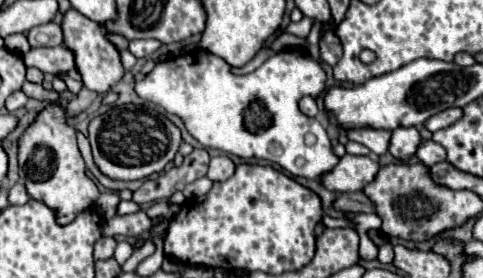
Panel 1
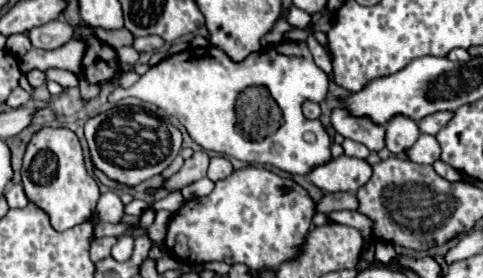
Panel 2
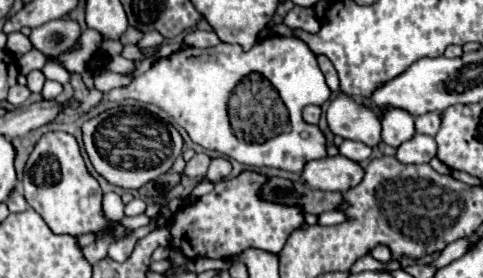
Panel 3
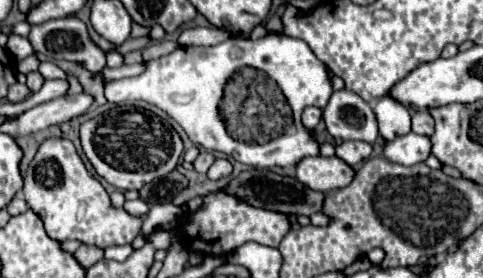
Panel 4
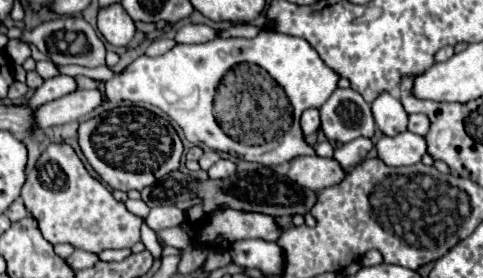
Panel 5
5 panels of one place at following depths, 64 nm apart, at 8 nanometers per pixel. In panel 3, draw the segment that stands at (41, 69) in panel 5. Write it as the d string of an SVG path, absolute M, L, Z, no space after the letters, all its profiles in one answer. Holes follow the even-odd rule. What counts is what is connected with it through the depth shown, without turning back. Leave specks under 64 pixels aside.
M48 62L48 64L42 68L42 74L44 74L48 80L56 80L56 82L60 82L60 84L70 82L68 70L64 70L64 68L62 68L60 64L56 64L56 62Z

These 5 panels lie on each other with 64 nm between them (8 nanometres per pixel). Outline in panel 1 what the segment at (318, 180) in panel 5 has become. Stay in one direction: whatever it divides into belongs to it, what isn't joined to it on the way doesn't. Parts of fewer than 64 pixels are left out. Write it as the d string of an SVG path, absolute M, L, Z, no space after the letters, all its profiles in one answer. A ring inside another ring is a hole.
M344 154L330 172L320 176L320 184L332 192L362 190L374 180L378 168L378 162L370 156Z

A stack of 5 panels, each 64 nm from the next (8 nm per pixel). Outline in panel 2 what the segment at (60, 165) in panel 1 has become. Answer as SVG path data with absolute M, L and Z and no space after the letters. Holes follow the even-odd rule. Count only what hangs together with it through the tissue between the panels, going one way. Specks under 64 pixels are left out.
M44 128L28 144L22 166L22 186L32 204L44 210L54 230L64 232L94 218L100 198L98 182L86 172L82 146L72 130Z

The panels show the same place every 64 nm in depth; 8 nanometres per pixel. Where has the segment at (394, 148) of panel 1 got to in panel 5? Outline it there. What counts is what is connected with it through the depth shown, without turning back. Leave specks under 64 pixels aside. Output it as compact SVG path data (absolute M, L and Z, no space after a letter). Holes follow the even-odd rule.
M382 92L372 102L372 114L376 120L376 126L386 136L394 136L396 132L404 132L408 124L408 114L404 112L404 106L398 98L394 98L390 92Z

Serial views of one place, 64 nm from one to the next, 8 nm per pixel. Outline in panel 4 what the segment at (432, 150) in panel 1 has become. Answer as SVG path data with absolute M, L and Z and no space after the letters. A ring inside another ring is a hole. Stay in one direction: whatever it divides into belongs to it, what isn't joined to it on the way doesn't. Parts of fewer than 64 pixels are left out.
M408 132L404 136L398 136L394 140L384 142L384 158L388 158L394 164L402 164L402 166L414 166L420 164L428 158L430 154L430 138L428 136L420 136L414 132Z

